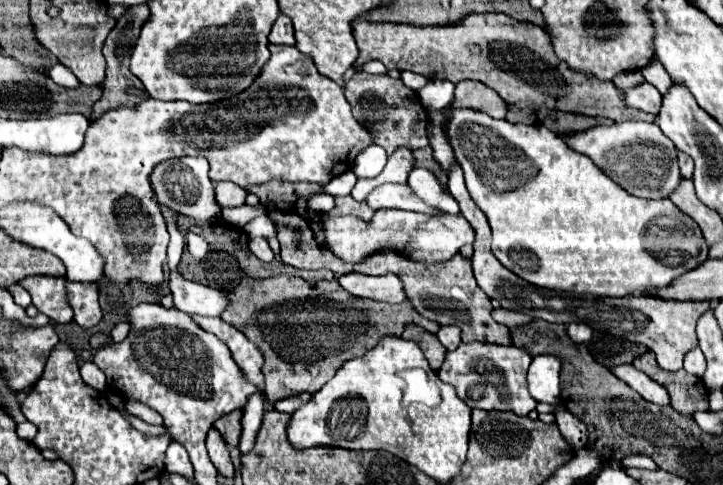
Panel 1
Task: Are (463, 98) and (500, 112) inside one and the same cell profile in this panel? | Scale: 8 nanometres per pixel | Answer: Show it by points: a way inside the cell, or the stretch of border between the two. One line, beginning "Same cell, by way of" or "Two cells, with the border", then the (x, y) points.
Same cell, by way of (481, 100)

